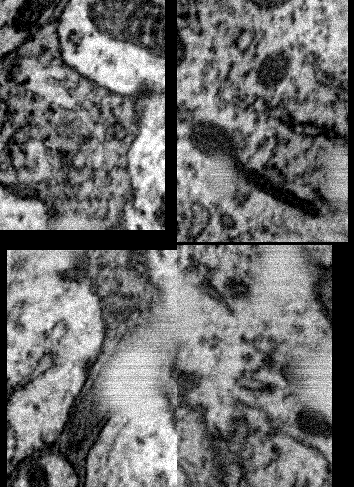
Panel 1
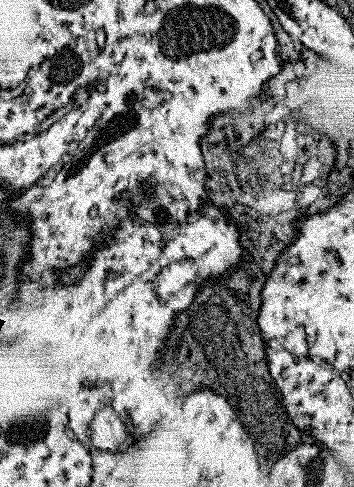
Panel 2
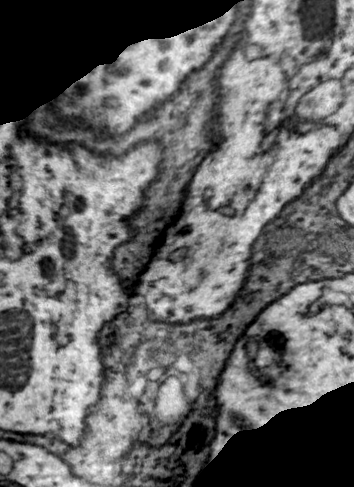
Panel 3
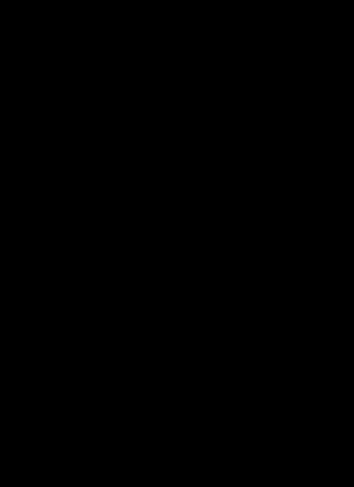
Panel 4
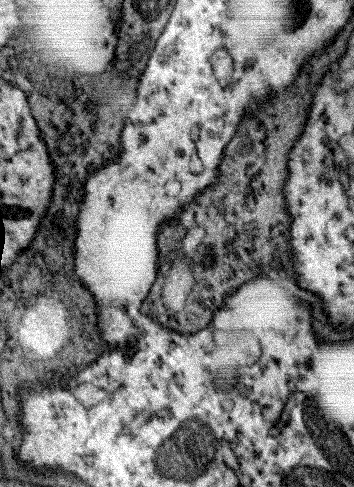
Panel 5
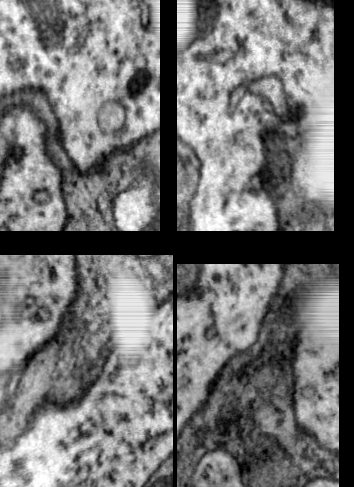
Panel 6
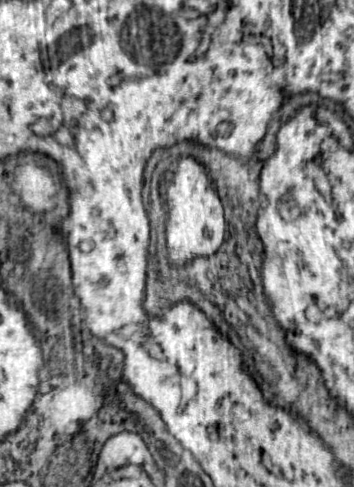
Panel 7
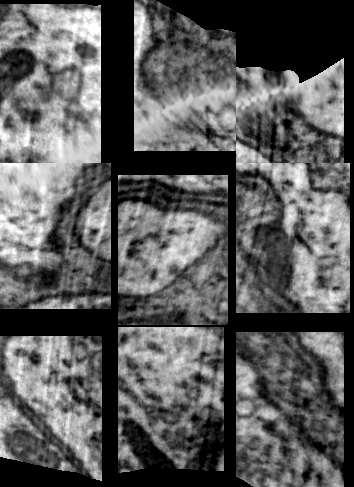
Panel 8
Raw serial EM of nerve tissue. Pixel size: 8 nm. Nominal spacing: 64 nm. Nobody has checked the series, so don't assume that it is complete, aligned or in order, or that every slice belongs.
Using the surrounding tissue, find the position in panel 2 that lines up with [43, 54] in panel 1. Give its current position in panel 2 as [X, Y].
[286, 65]

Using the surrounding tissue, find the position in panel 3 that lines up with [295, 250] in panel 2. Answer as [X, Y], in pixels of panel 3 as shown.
[232, 347]

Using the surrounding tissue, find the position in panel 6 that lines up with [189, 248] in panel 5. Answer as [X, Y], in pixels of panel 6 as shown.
[149, 225]

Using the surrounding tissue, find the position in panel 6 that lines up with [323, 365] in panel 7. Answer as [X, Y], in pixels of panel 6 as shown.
[30, 370]

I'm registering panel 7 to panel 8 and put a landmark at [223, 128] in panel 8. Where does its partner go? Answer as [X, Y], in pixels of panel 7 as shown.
[96, 242]

